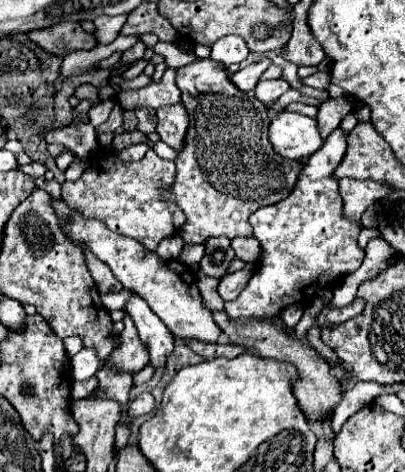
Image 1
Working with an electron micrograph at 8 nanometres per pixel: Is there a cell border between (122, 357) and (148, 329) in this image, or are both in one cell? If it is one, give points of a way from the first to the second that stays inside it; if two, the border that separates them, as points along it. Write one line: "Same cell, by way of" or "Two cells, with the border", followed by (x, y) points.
Two cells, with the border (126, 315), (129, 315), (130, 319), (133, 320), (134, 327), (137, 327), (138, 335), (141, 339), (141, 342), (149, 351), (150, 365)

